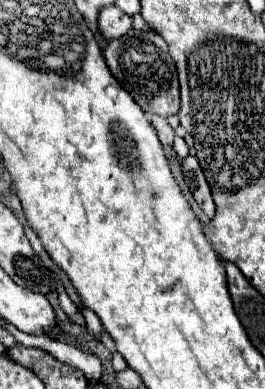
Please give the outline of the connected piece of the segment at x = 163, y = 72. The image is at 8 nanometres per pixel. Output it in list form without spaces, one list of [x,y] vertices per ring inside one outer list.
[[[131,30],[125,36],[111,40],[103,52],[105,62],[117,82],[133,96],[133,100],[147,114],[173,116],[179,112],[179,80],[173,58],[169,56],[167,44],[159,34]]]

